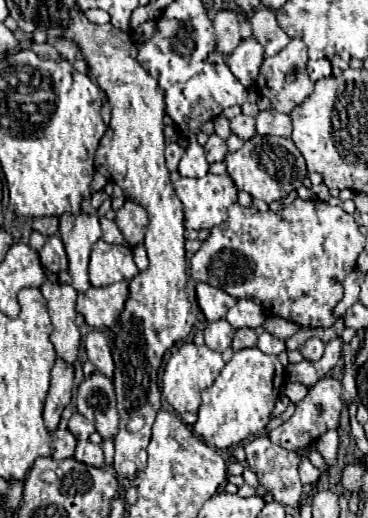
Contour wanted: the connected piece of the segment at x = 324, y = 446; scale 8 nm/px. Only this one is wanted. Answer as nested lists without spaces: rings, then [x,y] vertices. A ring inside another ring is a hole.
[[[328,429],[326,433],[322,433],[318,437],[318,451],[322,453],[322,457],[328,461],[328,465],[332,467],[336,463],[336,451],[339,446],[339,435],[336,429]]]

